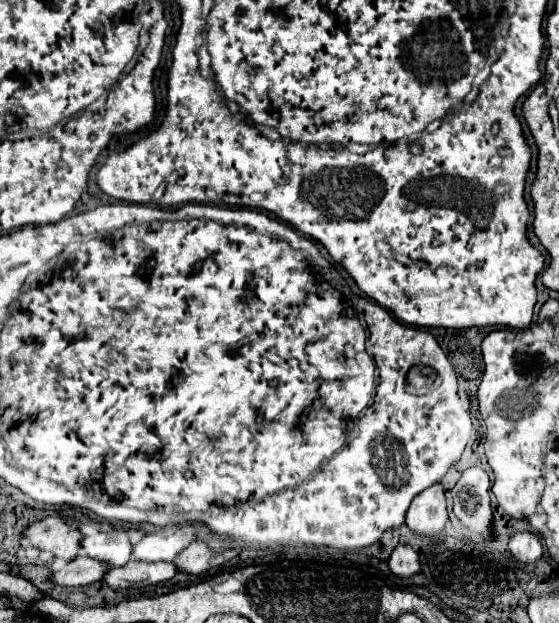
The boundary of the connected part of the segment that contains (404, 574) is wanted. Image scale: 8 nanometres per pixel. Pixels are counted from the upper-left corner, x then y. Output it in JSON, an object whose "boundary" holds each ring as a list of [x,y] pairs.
{"boundary":[[[399,545],[393,553],[391,553],[391,559],[389,559],[389,569],[395,577],[399,579],[409,579],[413,575],[417,575],[421,571],[421,565],[419,565],[419,557],[415,553],[415,549],[407,547],[407,545]]]}

